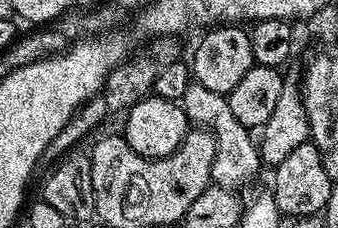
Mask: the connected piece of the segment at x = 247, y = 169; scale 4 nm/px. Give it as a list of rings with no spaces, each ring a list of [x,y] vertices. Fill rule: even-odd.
[[[192,82],[186,89],[182,106],[189,124],[199,125],[201,128],[212,132],[216,137],[216,152],[212,166],[212,183],[220,187],[236,189],[239,183],[248,183],[262,168],[260,149],[253,132],[237,121],[234,113],[230,113],[228,96],[213,93],[206,89],[206,85]]]

